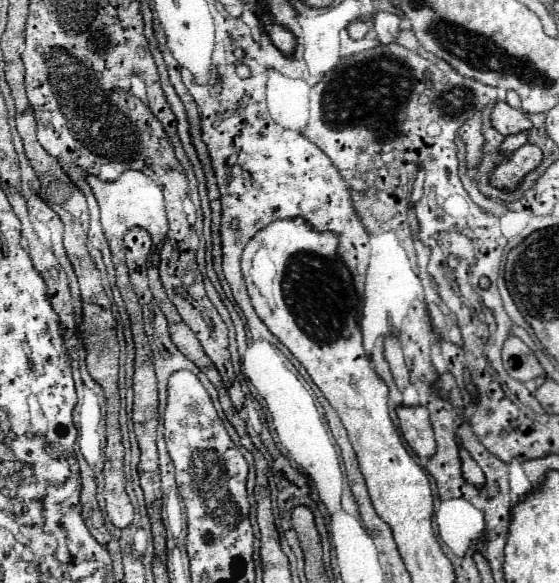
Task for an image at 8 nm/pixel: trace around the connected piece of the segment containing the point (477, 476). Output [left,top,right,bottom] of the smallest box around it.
[460,447,484,485]

